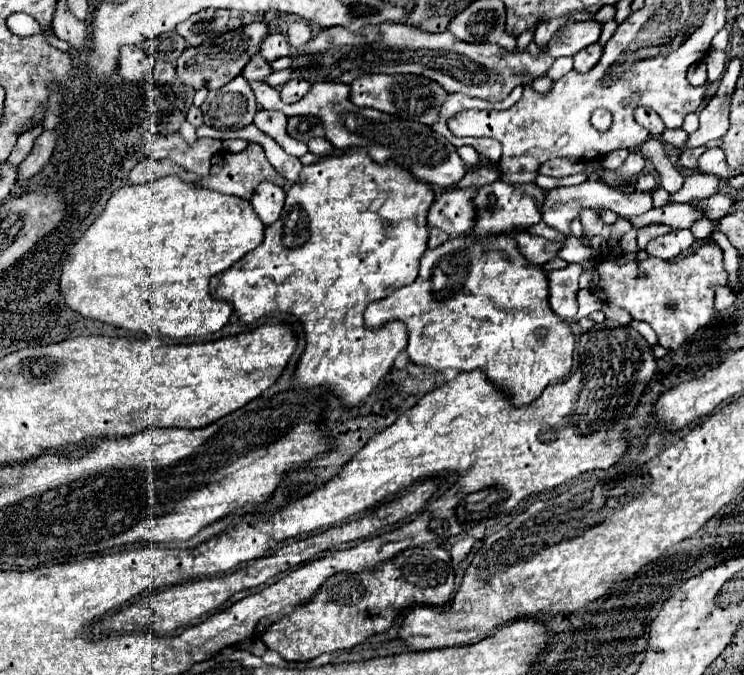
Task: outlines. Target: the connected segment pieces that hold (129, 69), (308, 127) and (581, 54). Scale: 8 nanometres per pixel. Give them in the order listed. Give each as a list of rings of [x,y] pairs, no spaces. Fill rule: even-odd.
[[[122,47],[118,75],[126,81],[148,79],[155,65],[155,58],[138,47]]]
[[[290,117],[286,131],[290,133],[290,137],[302,143],[308,143],[308,139],[312,137],[324,137],[324,129],[320,127],[320,121],[312,117]]]
[[[594,43],[594,45],[584,47],[582,51],[578,51],[578,53],[574,55],[574,69],[576,69],[578,73],[590,71],[590,69],[600,61],[602,53],[604,53],[604,49],[602,49],[600,43]]]

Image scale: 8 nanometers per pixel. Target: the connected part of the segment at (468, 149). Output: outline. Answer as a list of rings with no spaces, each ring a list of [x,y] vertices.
[[[462,146],[457,149],[461,159],[468,167],[474,167],[479,163],[479,154],[471,146]]]

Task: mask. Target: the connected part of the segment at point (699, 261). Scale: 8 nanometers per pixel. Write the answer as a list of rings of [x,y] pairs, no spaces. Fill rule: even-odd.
[[[706,243],[692,255],[676,261],[648,257],[642,263],[618,265],[616,261],[608,261],[608,265],[596,265],[592,291],[602,303],[624,307],[634,319],[646,321],[656,331],[660,345],[674,351],[712,319],[716,287],[724,285],[726,279],[722,249],[716,243]],[[670,305],[674,305],[674,311],[670,311]]]

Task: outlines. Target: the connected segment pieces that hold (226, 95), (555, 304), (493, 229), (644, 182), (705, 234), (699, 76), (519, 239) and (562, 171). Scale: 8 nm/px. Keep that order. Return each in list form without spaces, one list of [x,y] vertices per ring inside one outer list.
[[[238,75],[220,91],[210,91],[202,105],[206,125],[220,131],[242,129],[252,123],[256,115],[256,99],[248,81]]]
[[[572,263],[566,269],[548,273],[552,311],[566,321],[574,319],[578,311],[576,295],[578,295],[578,279],[580,279],[582,270],[582,265]]]
[[[496,181],[490,185],[484,185],[478,189],[478,195],[474,199],[476,207],[476,225],[472,233],[476,237],[486,237],[486,235],[500,235],[500,233],[512,233],[516,227],[530,227],[540,223],[542,215],[542,205],[544,205],[546,193],[536,185],[536,183],[504,183]]]
[[[642,173],[638,179],[636,179],[636,183],[632,185],[636,191],[654,191],[656,189],[656,177],[654,175],[650,175],[650,173]]]
[[[702,217],[702,219],[698,219],[698,221],[690,227],[690,231],[694,233],[696,239],[708,239],[710,233],[714,231],[714,221],[710,221],[708,217]]]
[[[696,63],[688,69],[688,83],[692,85],[704,85],[706,83],[706,65]]]
[[[530,233],[514,235],[514,239],[520,245],[520,251],[524,253],[524,257],[536,265],[544,265],[544,263],[556,259],[558,251],[564,247],[562,243],[554,243],[554,241],[548,241],[544,237],[530,235]]]
[[[552,159],[544,167],[540,167],[540,173],[550,175],[550,177],[568,177],[584,169],[586,165],[580,159]]]

